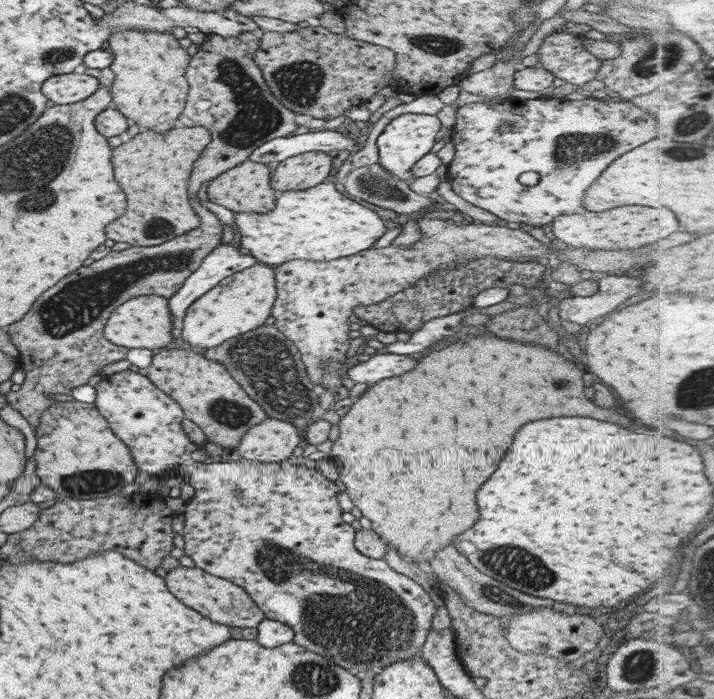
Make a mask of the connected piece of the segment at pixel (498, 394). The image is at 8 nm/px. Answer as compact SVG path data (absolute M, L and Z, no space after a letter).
M479 336L479 338L457 340L457 342L453 342L445 348L427 352L419 358L419 364L415 366L415 370L411 370L407 374L401 374L401 376L387 378L387 380L379 380L365 394L361 393L357 396L350 404L349 411L340 418L340 422L337 424L339 435L332 442L329 456L338 466L339 478L346 485L344 492L348 494L353 506L358 508L361 514L371 522L370 529L386 541L387 545L394 548L401 557L405 557L405 560L411 560L413 563L426 567L429 560L434 558L437 550L449 546L457 534L465 532L467 528L471 528L477 522L479 514L477 514L477 506L475 506L475 492L493 474L495 466L503 458L509 444L513 442L513 434L517 432L517 428L521 428L527 422L553 418L553 416L587 416L587 418L591 416L595 420L605 420L605 416L609 418L611 414L613 414L611 410L597 408L595 404L591 404L583 396L581 372L574 365L571 366L567 360L563 360L561 356L557 356L557 354L553 354L553 352L541 348L541 346L529 346L529 344Z

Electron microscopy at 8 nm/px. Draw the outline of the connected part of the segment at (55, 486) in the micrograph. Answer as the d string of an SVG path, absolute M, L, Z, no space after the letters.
M55 401L47 407L40 417L40 423L33 429L36 446L33 451L35 459L35 476L41 484L57 492L63 498L73 500L91 500L119 495L123 486L132 482L138 473L127 446L109 429L107 422L93 406L93 403L81 401Z

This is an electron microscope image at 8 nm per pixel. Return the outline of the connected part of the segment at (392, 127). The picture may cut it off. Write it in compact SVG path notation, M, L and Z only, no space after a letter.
M407 112L391 119L375 141L378 150L377 163L391 176L395 176L395 178L399 178L399 180L403 180L408 184L411 183L416 179L409 171L411 166L431 150L435 138L439 136L439 128L441 128L441 125L437 117L429 114Z

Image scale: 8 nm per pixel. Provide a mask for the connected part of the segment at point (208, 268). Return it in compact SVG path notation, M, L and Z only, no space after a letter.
M219 243L215 249L200 261L199 268L186 278L182 286L168 299L168 308L172 315L171 324L182 320L186 309L201 294L211 290L222 282L223 278L231 276L255 264L255 258L249 254L241 254L232 243Z

